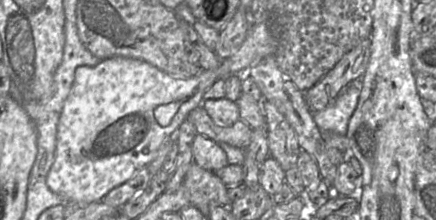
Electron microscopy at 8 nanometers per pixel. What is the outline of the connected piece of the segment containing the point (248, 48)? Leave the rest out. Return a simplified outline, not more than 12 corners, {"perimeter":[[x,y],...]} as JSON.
{"perimeter":[[251,26],[218,67],[136,58],[75,69],[46,183],[91,203],[175,136],[218,80],[276,41]]}

